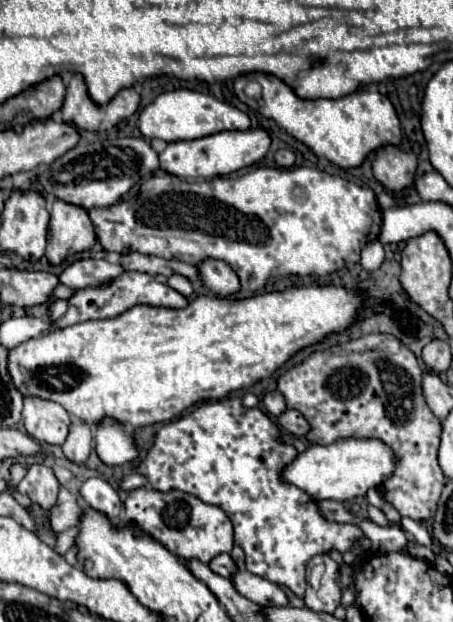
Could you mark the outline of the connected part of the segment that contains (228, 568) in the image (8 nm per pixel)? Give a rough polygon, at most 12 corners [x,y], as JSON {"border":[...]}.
{"border":[[231,554],[217,556],[209,568],[223,578],[237,572]]}

